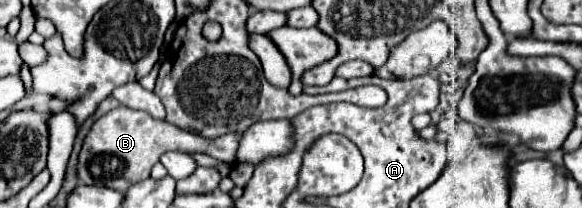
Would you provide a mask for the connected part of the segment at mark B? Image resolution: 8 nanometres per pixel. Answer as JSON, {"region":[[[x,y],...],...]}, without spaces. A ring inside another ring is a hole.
{"region":[[[118,106],[98,118],[88,132],[82,152],[78,156],[78,178],[84,184],[106,186],[112,190],[126,192],[132,184],[150,178],[152,166],[164,152],[186,152],[186,154],[208,154],[222,162],[234,162],[234,150],[238,150],[238,134],[224,134],[220,138],[202,138],[190,130],[182,130],[166,120],[156,120],[146,112]]]}

